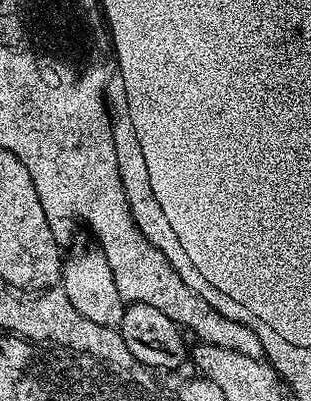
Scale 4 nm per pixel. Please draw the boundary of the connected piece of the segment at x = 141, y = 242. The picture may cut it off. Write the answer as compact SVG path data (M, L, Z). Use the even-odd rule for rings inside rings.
M107 199L107 201L109 203L103 203L99 207L99 231L96 235L106 247L107 259L111 261L114 278L117 280L117 293L121 293L124 304L141 302L144 305L153 305L154 308L161 309L161 312L177 323L180 328L195 331L196 337L203 339L199 341L204 344L221 349L233 349L250 359L263 359L261 337L257 337L257 333L253 333L253 329L217 313L217 309L213 309L213 305L206 303L200 295L193 293L193 289L189 289L189 285L185 285L185 281L181 281L177 269L167 260L165 253L161 249L157 249L147 239L147 236L143 235L135 214L131 212L129 201L127 199Z

